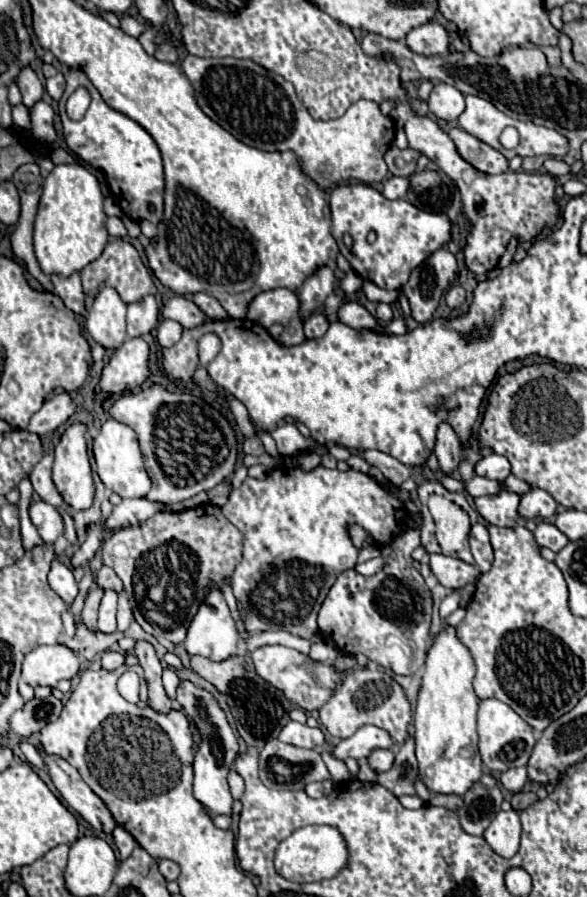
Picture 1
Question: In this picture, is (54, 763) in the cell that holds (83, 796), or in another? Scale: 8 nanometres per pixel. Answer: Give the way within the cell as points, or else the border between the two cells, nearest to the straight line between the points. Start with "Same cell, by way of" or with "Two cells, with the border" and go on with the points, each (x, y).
Same cell, by way of (75, 793), (56, 770)

